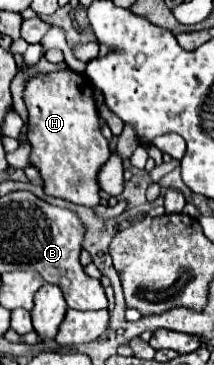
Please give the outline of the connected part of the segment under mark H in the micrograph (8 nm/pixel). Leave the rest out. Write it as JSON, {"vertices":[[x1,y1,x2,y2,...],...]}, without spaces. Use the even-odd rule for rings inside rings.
{"vertices":[[58,70,52,74,36,76,28,82,24,90,24,104,28,108,28,142,32,146,30,164,38,168,40,178,44,180,44,192,54,198,68,200,72,204,96,208,100,204,100,186,98,186,98,168,110,158,110,148,102,134,102,120,94,104,94,86,88,86,84,74,72,70]]}

